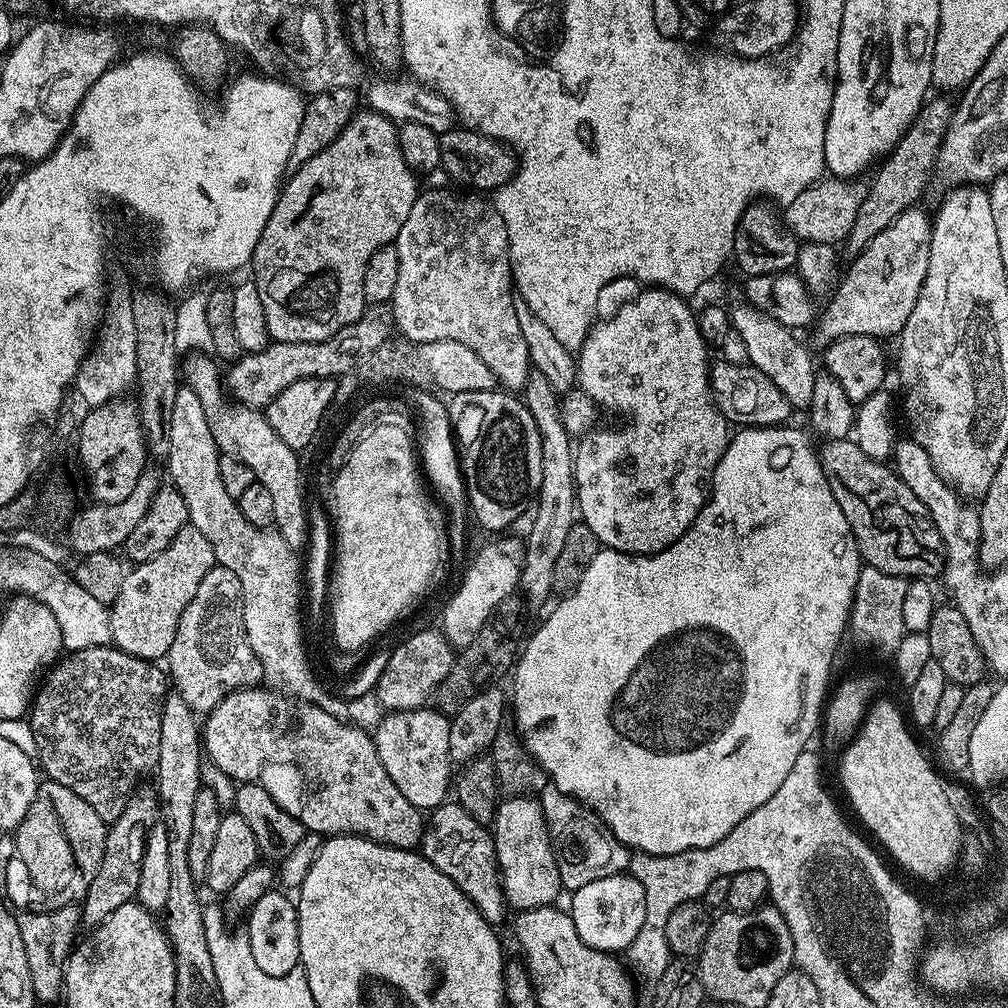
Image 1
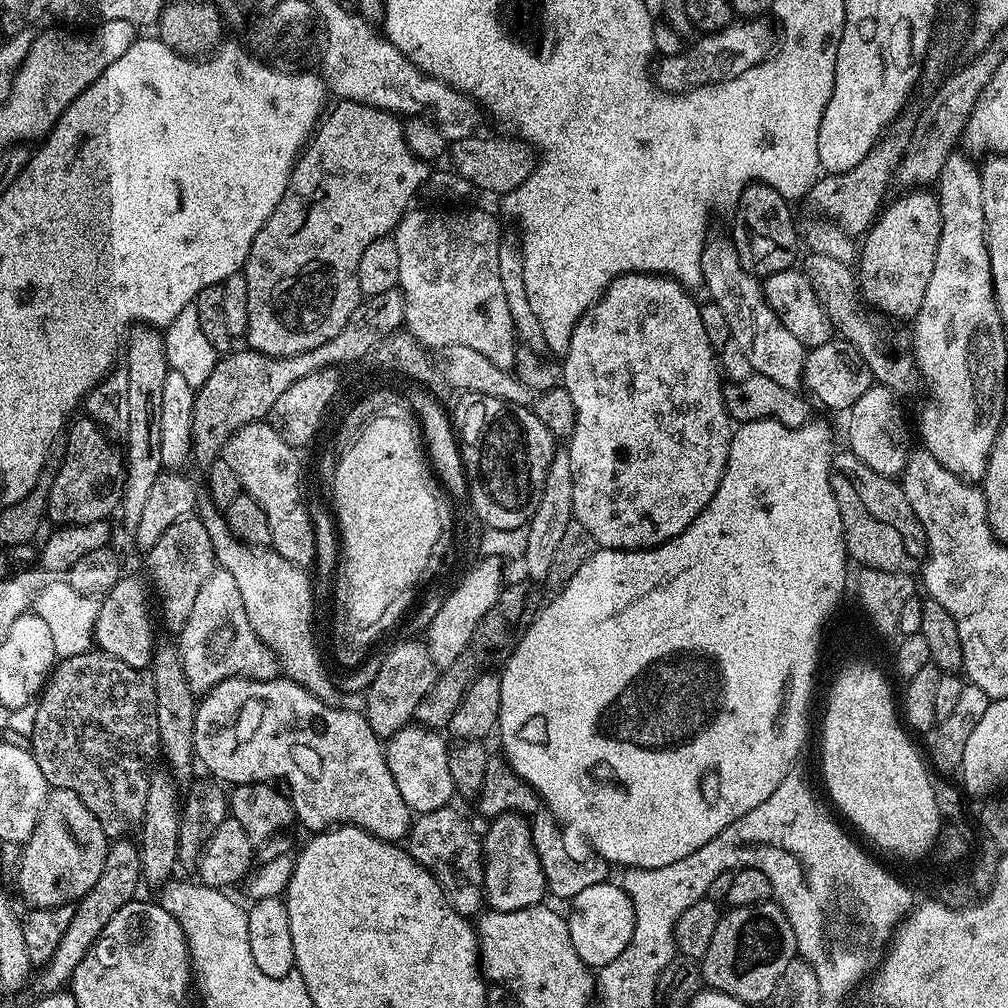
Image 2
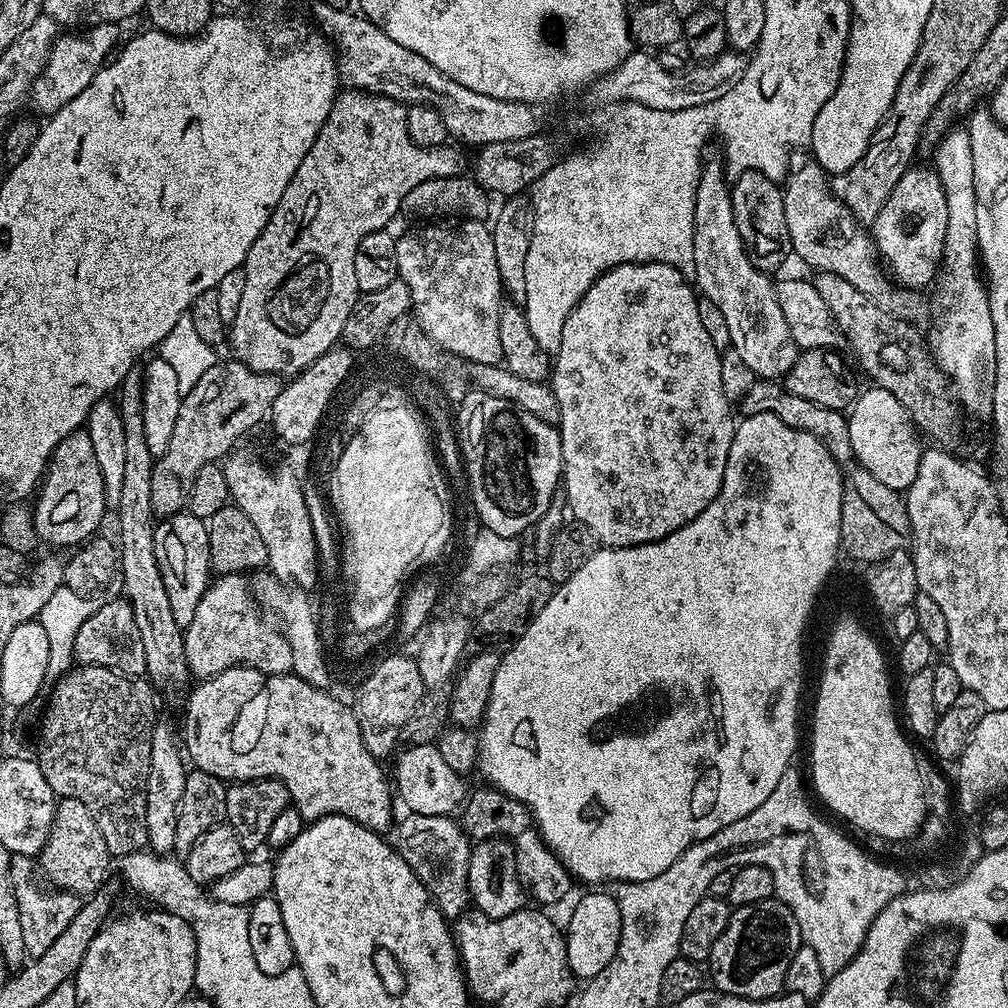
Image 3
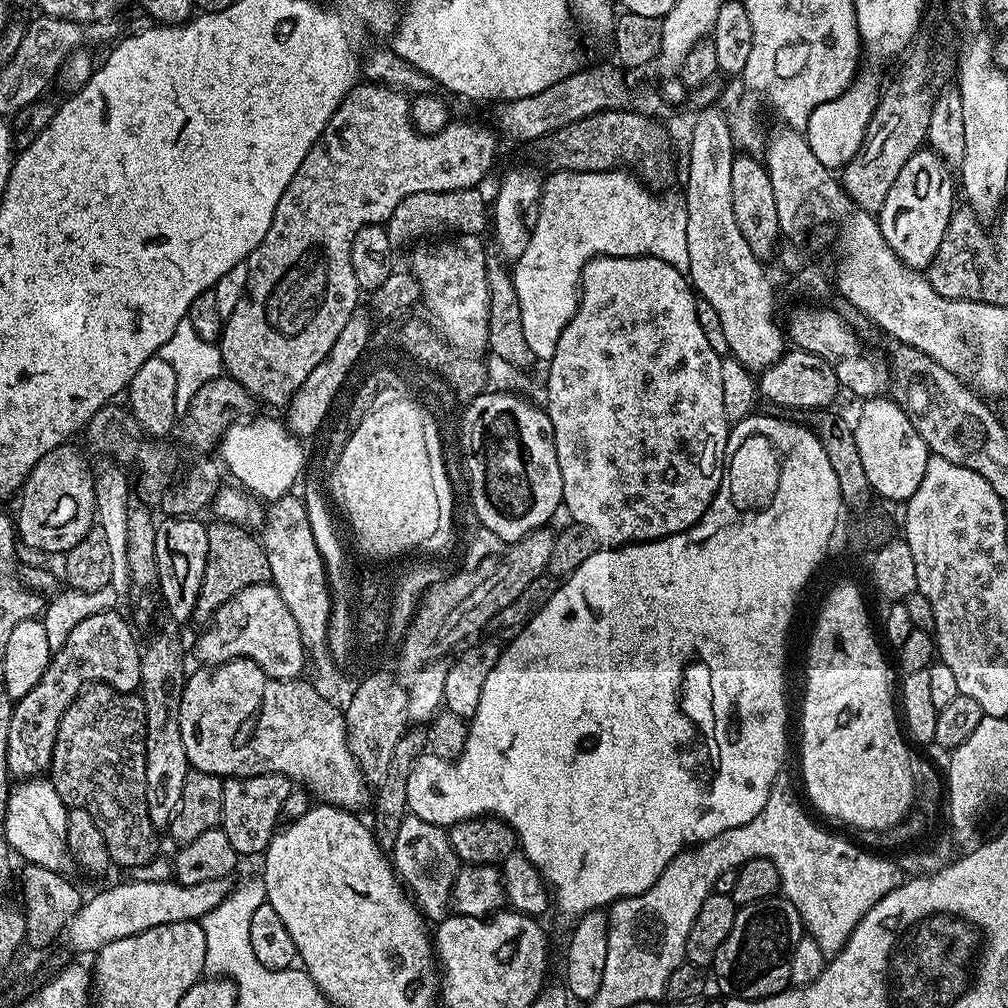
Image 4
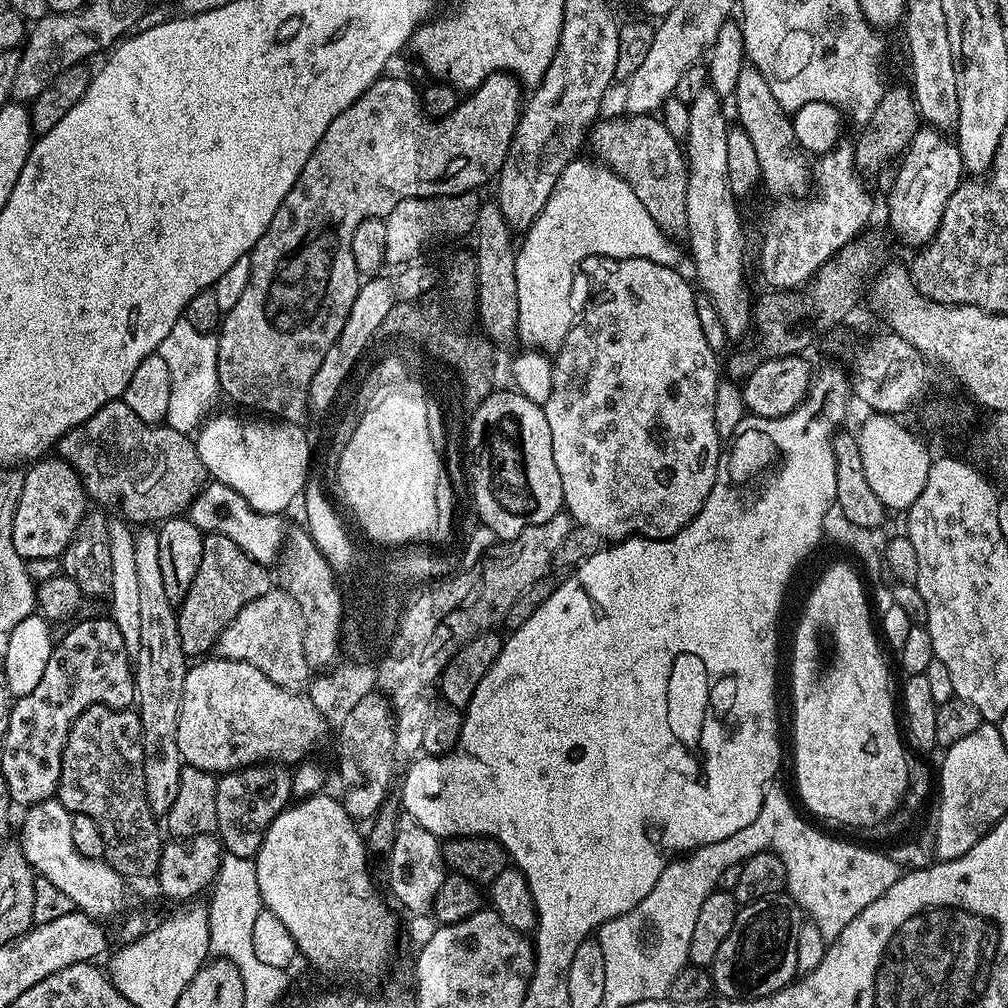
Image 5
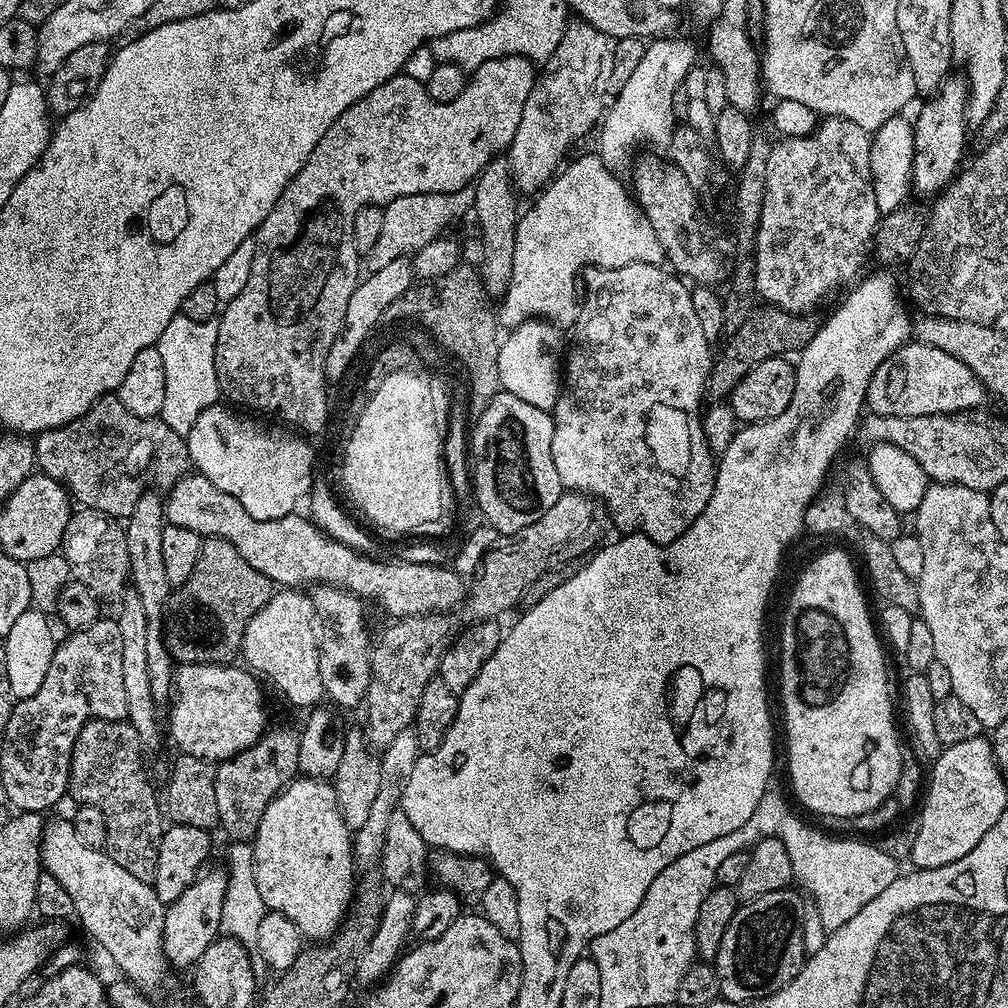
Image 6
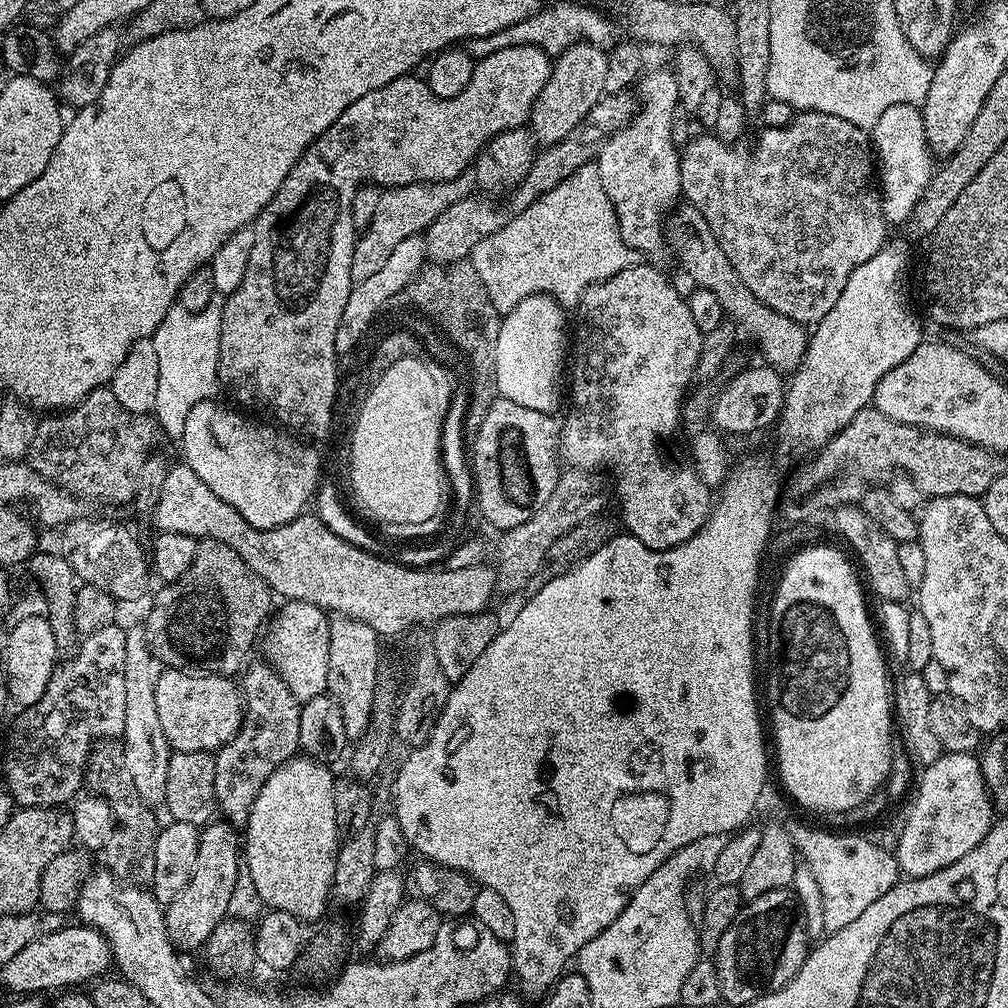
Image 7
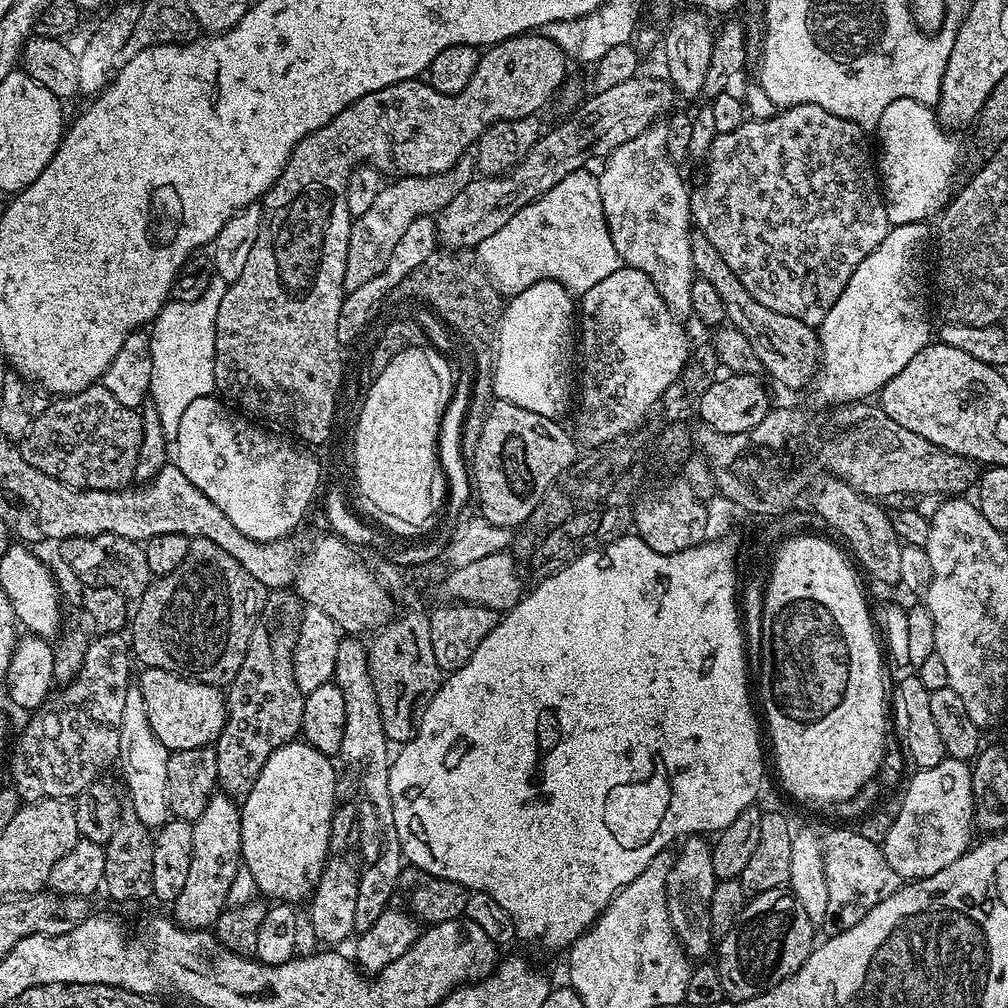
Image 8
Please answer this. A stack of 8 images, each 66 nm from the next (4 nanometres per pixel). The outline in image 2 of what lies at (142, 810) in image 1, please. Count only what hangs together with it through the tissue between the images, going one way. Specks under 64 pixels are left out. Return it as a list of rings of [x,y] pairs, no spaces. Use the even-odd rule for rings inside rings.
[[[120,838],[109,847],[106,854],[106,866],[102,866],[102,874],[98,874],[98,882],[90,886],[90,890],[82,897],[75,901],[74,918],[70,918],[70,926],[66,926],[66,934],[62,934],[62,942],[58,942],[58,950],[35,973],[31,981],[31,991],[36,991],[37,997],[49,996],[55,992],[61,991],[71,981],[74,970],[78,970],[78,962],[86,958],[86,950],[98,942],[102,930],[126,906],[130,901],[137,899],[136,892],[142,885],[142,873],[140,871],[140,850],[135,843],[131,844],[131,839]]]

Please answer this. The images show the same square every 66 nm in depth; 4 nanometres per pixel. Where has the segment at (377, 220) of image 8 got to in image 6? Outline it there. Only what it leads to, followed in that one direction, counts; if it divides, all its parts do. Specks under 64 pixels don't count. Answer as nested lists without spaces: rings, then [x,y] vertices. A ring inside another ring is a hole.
[[[472,186],[442,194],[406,194],[406,198],[394,198],[388,204],[383,205],[382,235],[363,257],[363,267],[368,272],[377,272],[390,262],[425,251],[430,242],[445,235],[449,231],[448,227],[455,220],[462,219],[467,212],[469,215],[473,208],[474,187]]]

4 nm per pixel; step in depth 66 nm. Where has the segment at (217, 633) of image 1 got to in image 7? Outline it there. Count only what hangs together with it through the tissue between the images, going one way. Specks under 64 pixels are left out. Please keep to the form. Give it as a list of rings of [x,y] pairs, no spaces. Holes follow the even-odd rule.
[[[289,600],[283,605],[285,608],[280,613],[277,611],[276,625],[267,629],[264,640],[263,659],[272,665],[272,669],[290,686],[290,694],[298,701],[305,701],[327,693],[328,683],[326,682],[326,662],[328,661],[328,647],[330,646],[330,630],[328,629],[329,613],[323,608],[314,606],[310,602],[301,600]]]

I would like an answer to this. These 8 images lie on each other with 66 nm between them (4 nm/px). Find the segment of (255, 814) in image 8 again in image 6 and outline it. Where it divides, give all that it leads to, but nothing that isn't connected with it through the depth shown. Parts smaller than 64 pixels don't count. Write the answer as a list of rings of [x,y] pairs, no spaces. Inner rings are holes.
[[[293,780],[266,806],[252,848],[253,870],[266,908],[286,914],[309,941],[329,939],[344,923],[354,895],[352,838],[342,822],[335,787],[326,780]]]

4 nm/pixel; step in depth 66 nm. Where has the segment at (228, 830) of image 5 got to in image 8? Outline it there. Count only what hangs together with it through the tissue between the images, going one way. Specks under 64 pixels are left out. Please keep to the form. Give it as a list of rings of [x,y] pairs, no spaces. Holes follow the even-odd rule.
[[[274,588],[269,591],[262,614],[254,626],[254,634],[250,634],[250,642],[246,646],[246,658],[242,658],[242,666],[238,666],[238,674],[226,688],[226,707],[228,719],[220,731],[220,737],[214,745],[218,758],[218,788],[223,795],[243,798],[250,794],[262,766],[274,750],[283,744],[291,744],[301,735],[303,704],[306,693],[296,684],[292,659],[296,653],[296,643],[300,637],[300,623],[304,620],[305,605],[300,593],[292,588]]]

